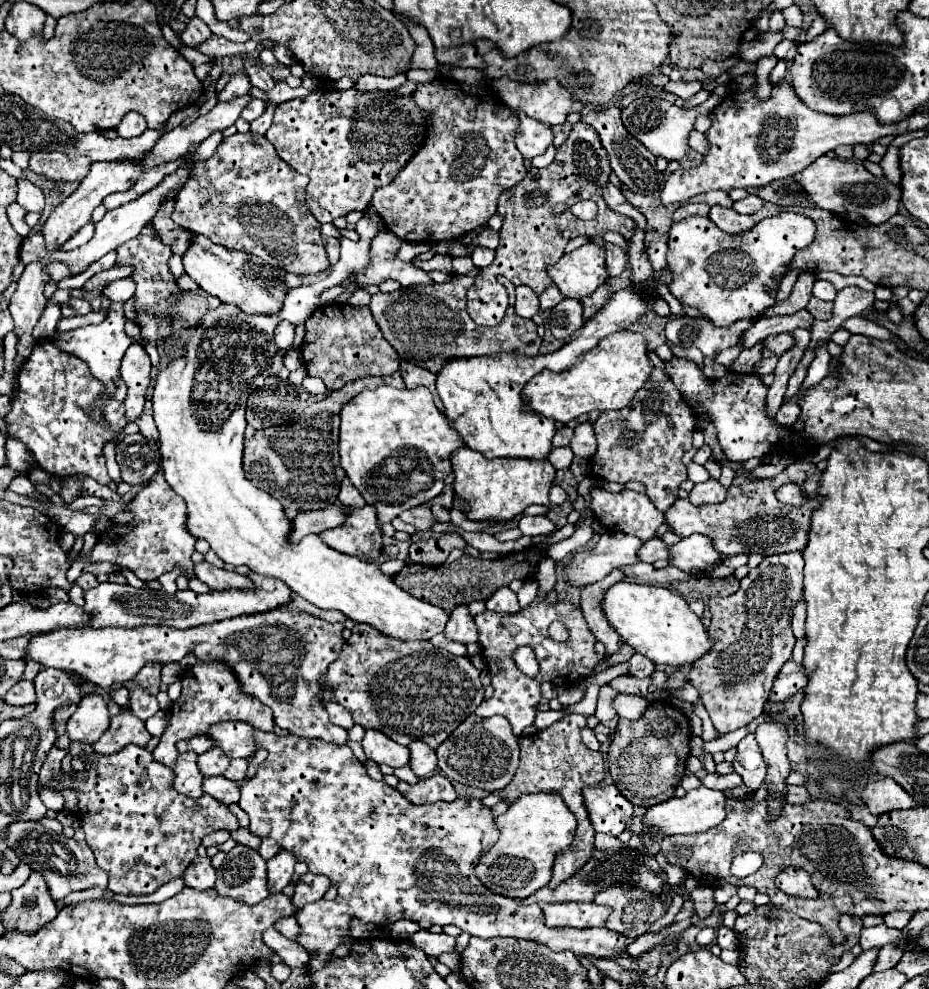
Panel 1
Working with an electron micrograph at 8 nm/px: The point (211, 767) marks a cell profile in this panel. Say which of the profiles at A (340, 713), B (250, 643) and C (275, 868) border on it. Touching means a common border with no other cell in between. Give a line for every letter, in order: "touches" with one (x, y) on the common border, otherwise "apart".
A: apart
B: apart
C: apart

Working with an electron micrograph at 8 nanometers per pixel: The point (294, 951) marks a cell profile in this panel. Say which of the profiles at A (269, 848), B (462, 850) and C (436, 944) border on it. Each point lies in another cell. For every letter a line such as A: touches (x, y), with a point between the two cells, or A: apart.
A: apart
B: touches (307, 950)
C: apart

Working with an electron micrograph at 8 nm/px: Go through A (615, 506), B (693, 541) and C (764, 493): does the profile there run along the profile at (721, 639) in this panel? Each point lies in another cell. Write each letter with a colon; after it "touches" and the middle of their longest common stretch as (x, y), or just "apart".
A: apart
B: apart
C: touches (783, 551)

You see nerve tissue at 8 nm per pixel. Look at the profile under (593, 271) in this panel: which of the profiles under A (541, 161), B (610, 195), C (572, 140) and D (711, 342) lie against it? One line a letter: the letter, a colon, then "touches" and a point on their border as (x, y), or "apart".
A: apart
B: apart
C: touches (550, 266)
D: apart

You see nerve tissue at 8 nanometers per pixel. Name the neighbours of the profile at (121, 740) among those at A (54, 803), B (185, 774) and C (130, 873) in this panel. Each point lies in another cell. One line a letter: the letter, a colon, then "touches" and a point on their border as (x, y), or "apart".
A: apart
B: apart
C: touches (121, 749)

